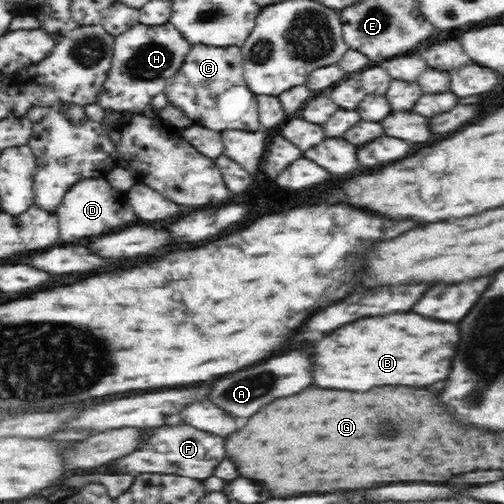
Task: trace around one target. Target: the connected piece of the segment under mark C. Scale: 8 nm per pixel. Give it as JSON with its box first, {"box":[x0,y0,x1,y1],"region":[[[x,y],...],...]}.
{"box":[164,44,264,130],"region":[[[207,44],[193,45],[182,68],[171,78],[164,90],[170,103],[182,109],[193,120],[193,124],[200,124],[210,130],[264,130],[260,123],[257,94],[245,83],[244,55],[240,54],[240,50],[239,46],[214,48]]]}

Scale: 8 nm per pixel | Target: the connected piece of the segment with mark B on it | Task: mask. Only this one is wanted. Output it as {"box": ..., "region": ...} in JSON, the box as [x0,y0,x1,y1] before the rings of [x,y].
{"box":[312,314,458,392],"region":[[[390,314],[390,316],[372,316],[360,318],[356,322],[344,324],[338,330],[324,336],[312,348],[312,384],[318,388],[334,388],[334,390],[350,390],[362,392],[374,386],[428,386],[448,376],[450,368],[450,344],[452,352],[458,340],[458,332],[454,324],[434,322],[422,318],[418,314]]]}

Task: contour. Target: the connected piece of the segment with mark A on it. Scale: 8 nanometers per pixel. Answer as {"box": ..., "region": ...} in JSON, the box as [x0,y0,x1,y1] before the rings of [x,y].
{"box":[208,354,310,418],"region":[[[298,354],[274,356],[258,366],[232,372],[232,374],[228,374],[228,378],[214,382],[208,398],[232,418],[248,418],[254,412],[258,412],[260,406],[272,402],[274,398],[290,396],[290,394],[306,388],[310,384],[308,368],[310,368],[310,360],[306,356],[298,356]]]}

